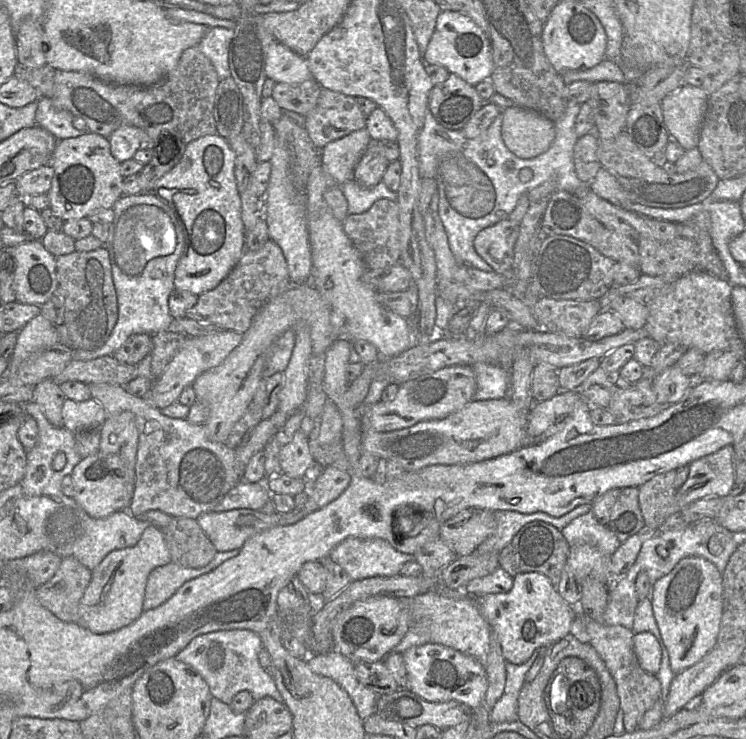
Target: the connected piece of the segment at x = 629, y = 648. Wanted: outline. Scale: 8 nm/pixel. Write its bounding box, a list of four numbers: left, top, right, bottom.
[577,613,661,720]

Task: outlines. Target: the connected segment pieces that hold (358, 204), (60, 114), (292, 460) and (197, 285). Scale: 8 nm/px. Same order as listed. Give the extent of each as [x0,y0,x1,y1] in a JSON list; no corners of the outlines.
[[341,180,397,214],[35,97,90,141],[279,429,314,478],[153,133,245,296]]

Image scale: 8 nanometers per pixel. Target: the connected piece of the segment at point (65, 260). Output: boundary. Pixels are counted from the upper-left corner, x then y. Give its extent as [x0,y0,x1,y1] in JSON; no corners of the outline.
[40,246,118,351]

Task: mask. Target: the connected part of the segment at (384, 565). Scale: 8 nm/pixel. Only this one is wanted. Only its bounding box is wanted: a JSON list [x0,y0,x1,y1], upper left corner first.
[328,537,415,581]

